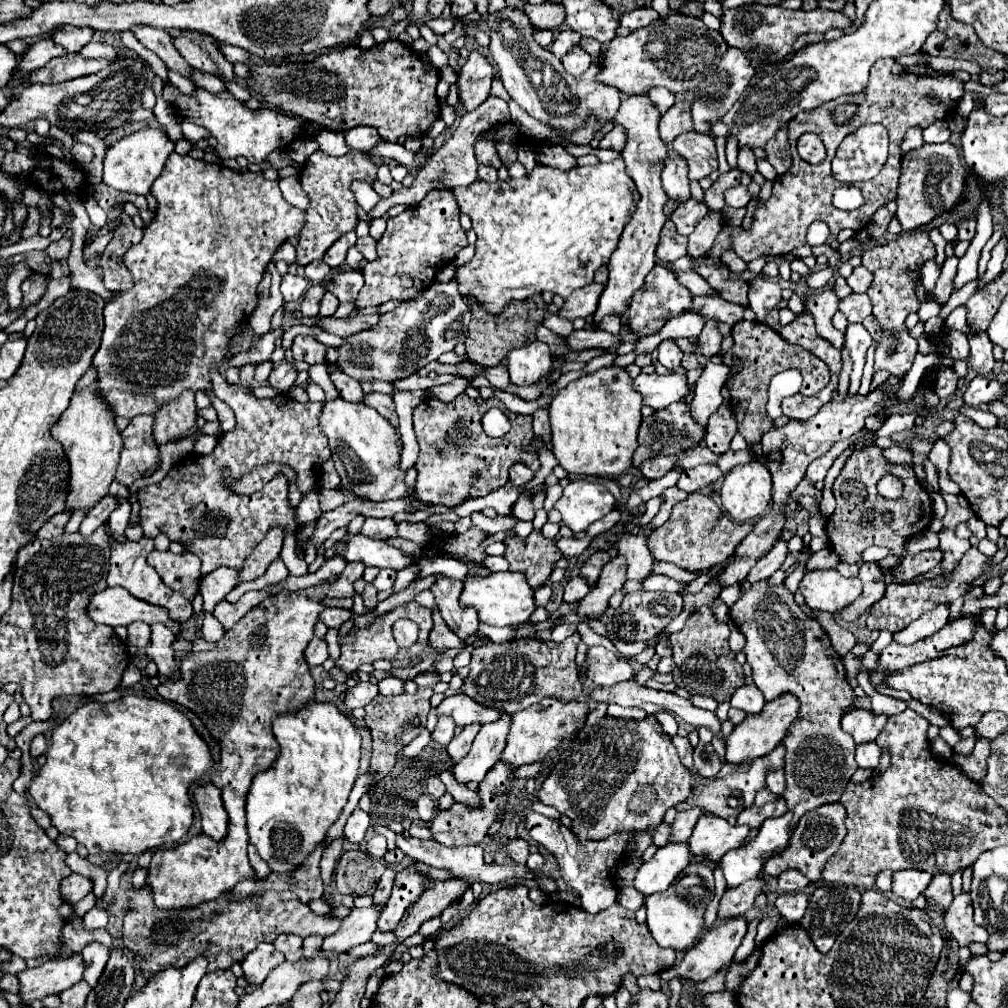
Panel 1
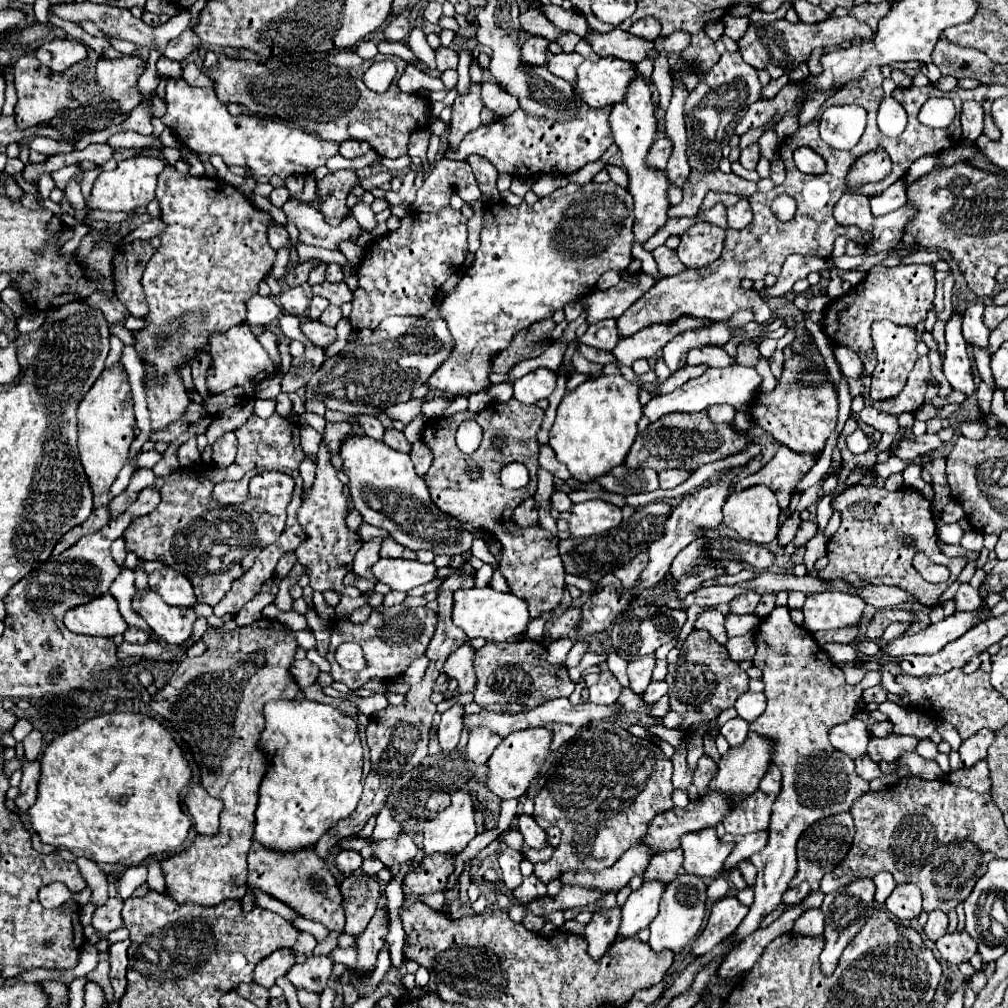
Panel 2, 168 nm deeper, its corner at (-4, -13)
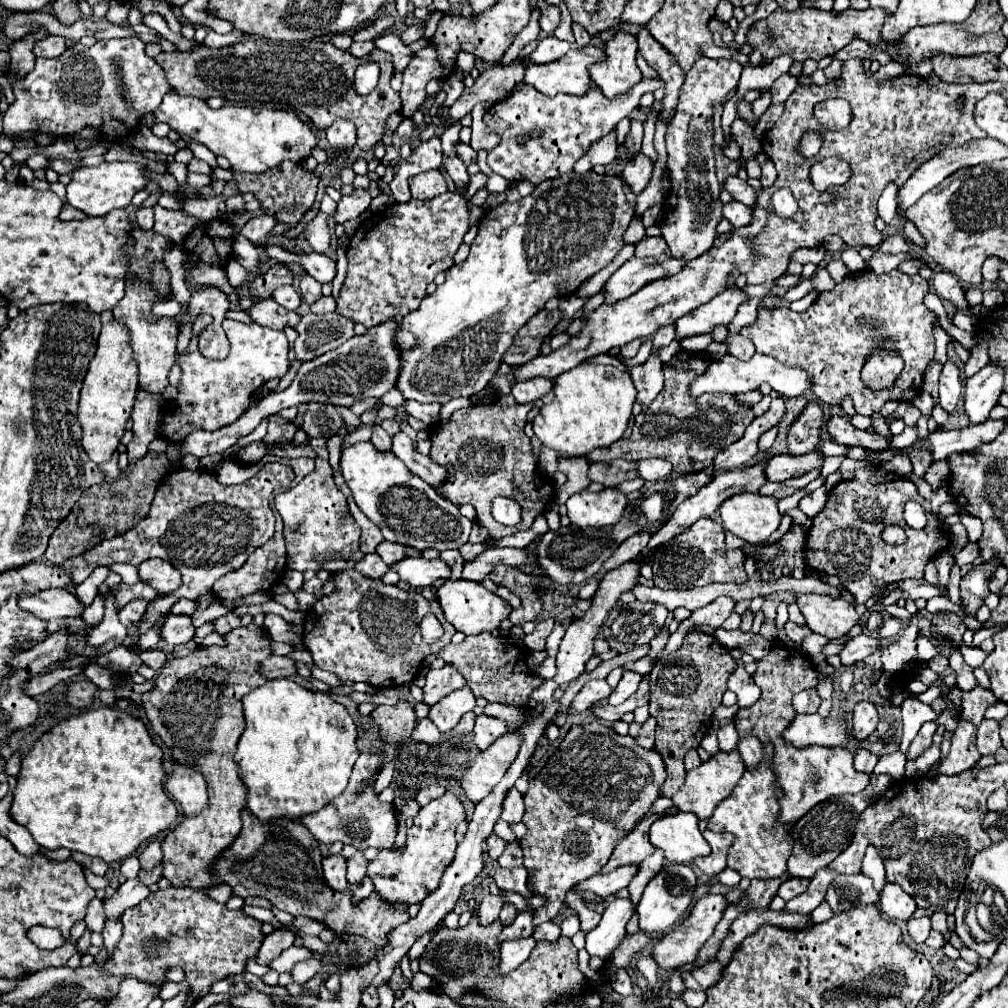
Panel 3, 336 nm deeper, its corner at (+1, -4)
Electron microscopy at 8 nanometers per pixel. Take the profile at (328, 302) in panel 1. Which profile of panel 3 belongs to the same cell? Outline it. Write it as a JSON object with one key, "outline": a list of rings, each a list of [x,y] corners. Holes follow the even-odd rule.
{"outline":[[[321,296],[317,302],[311,304],[311,312],[313,312],[313,314],[327,314],[327,312],[335,312],[335,298],[333,298],[333,296],[329,296],[329,298]]]}

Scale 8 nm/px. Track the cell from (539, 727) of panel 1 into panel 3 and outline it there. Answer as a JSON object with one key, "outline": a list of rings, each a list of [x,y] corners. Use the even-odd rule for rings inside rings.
{"outline":[[[513,732],[495,740],[495,744],[491,744],[485,752],[479,752],[475,764],[467,770],[467,778],[459,780],[465,798],[473,804],[483,800],[491,792],[491,788],[505,776],[517,752],[519,734]]]}

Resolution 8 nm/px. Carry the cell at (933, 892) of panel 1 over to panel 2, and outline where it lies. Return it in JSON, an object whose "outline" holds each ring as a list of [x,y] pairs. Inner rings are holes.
{"outline":[[[932,911],[928,923],[924,925],[924,933],[928,935],[930,941],[938,941],[948,929],[948,915],[944,915],[942,911]]]}

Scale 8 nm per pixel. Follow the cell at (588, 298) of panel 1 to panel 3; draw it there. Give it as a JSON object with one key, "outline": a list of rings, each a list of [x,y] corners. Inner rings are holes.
{"outline":[[[633,256],[605,284],[607,286],[605,302],[613,304],[617,300],[623,300],[623,298],[639,292],[649,282],[677,274],[679,270],[683,270],[683,266],[685,266],[685,262],[675,260],[675,258],[659,262],[655,258],[635,258]]]}

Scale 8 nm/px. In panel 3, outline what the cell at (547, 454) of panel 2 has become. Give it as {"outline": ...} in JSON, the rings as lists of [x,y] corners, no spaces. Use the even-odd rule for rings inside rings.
{"outline":[[[583,456],[573,458],[573,460],[559,458],[559,472],[563,472],[567,476],[567,482],[559,488],[559,494],[557,494],[559,504],[565,504],[565,500],[571,494],[589,488],[591,480],[587,476],[587,470],[589,470],[589,464],[587,464],[587,458],[583,458]]]}

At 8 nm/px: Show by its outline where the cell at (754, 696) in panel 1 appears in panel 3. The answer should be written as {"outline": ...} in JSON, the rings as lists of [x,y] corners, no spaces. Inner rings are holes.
{"outline":[[[737,658],[737,668],[735,668],[735,672],[733,672],[733,674],[729,676],[729,680],[727,680],[727,688],[737,694],[737,704],[739,704],[741,708],[755,704],[755,700],[759,700],[759,696],[761,696],[759,686],[757,686],[757,684],[753,682],[753,678],[745,672],[745,666],[743,666],[743,662],[741,662],[739,658]]]}

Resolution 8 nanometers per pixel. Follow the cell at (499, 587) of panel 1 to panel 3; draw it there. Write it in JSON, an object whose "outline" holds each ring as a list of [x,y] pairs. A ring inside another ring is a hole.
{"outline":[[[449,580],[443,586],[437,588],[437,600],[441,604],[441,610],[447,618],[447,622],[451,622],[455,626],[455,630],[463,632],[463,634],[479,634],[479,632],[491,632],[495,628],[499,628],[501,620],[509,616],[511,608],[509,604],[505,604],[499,596],[491,594],[489,590],[485,590],[483,584],[479,582],[469,582],[469,580]]]}

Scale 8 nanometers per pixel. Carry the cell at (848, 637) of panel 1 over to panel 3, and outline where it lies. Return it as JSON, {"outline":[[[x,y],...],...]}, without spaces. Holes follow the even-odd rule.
{"outline":[[[975,686],[973,690],[969,692],[963,692],[963,702],[961,702],[961,718],[969,720],[971,724],[979,726],[981,720],[983,720],[983,712],[995,704],[997,698],[993,692],[981,688],[981,686]]]}

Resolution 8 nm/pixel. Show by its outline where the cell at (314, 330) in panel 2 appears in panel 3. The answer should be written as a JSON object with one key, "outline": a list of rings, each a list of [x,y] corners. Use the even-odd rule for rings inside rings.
{"outline":[[[271,298],[269,300],[261,300],[257,304],[253,304],[247,310],[249,318],[261,326],[269,326],[275,330],[283,330],[287,324],[291,328],[295,328],[295,324],[299,324],[299,314],[297,312],[287,312],[285,308],[281,308],[279,304],[275,304]]]}

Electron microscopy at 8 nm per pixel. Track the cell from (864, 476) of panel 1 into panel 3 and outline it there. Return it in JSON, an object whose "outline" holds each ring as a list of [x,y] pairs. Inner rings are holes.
{"outline":[[[845,480],[839,482],[831,492],[829,492],[829,500],[823,508],[823,512],[819,512],[813,518],[813,526],[807,532],[807,542],[805,542],[805,564],[809,570],[813,572],[821,572],[821,574],[829,574],[829,576],[837,576],[841,580],[841,584],[853,594],[857,604],[865,604],[869,598],[881,594],[889,584],[899,582],[899,580],[907,580],[907,578],[923,578],[923,568],[929,560],[933,560],[933,556],[937,556],[941,550],[945,552],[951,546],[951,536],[949,532],[945,532],[939,522],[931,516],[931,504],[929,500],[921,498],[915,484],[909,480],[893,480],[893,482],[885,482],[885,484],[869,484],[869,482],[859,482],[859,480]],[[907,500],[917,500],[929,516],[929,524],[923,530],[913,530],[905,524],[903,520],[903,506]],[[887,524],[899,524],[905,532],[907,532],[907,542],[903,542],[901,546],[891,546],[885,544],[881,538],[881,532]]]}

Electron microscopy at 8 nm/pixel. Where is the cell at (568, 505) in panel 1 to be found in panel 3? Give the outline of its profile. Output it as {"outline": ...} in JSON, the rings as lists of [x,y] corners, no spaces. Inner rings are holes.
{"outline":[[[605,488],[601,492],[579,492],[567,500],[571,524],[577,528],[603,528],[621,520],[627,508],[627,496],[617,488]]]}

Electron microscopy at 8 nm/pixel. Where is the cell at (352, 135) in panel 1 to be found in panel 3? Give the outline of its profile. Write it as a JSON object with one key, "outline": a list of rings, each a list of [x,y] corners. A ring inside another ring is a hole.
{"outline":[[[335,120],[325,130],[325,136],[333,148],[353,148],[355,146],[355,124],[347,120]]]}

